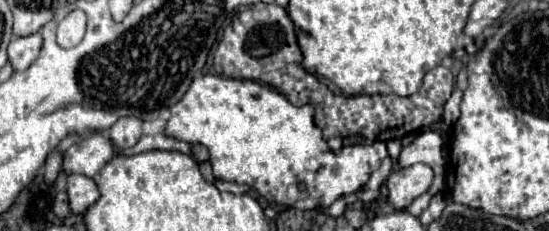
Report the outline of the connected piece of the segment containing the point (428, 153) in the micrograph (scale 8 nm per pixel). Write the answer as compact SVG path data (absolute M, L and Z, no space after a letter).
M422 131L410 145L406 145L398 157L398 167L410 167L414 163L426 163L434 171L434 181L430 189L418 197L406 211L412 215L420 215L430 199L444 189L444 177L446 177L446 161L442 157L442 137L436 131Z

